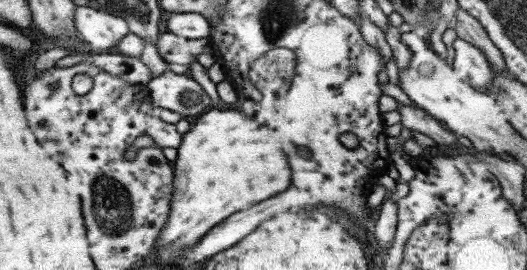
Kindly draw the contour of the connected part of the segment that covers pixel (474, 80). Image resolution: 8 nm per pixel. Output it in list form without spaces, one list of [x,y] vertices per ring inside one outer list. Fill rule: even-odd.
[[[460,38],[454,40],[453,47],[453,68],[459,78],[476,89],[486,89],[487,93],[491,93],[489,87],[493,72],[484,53],[469,41]]]

